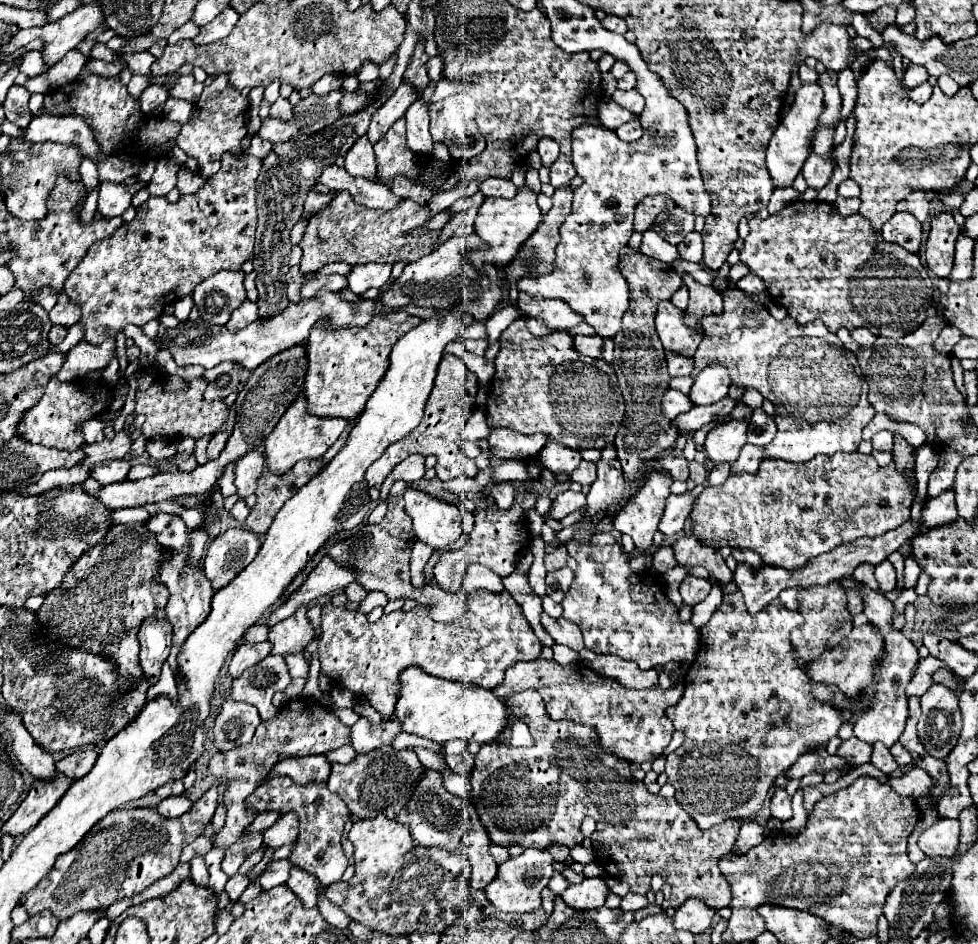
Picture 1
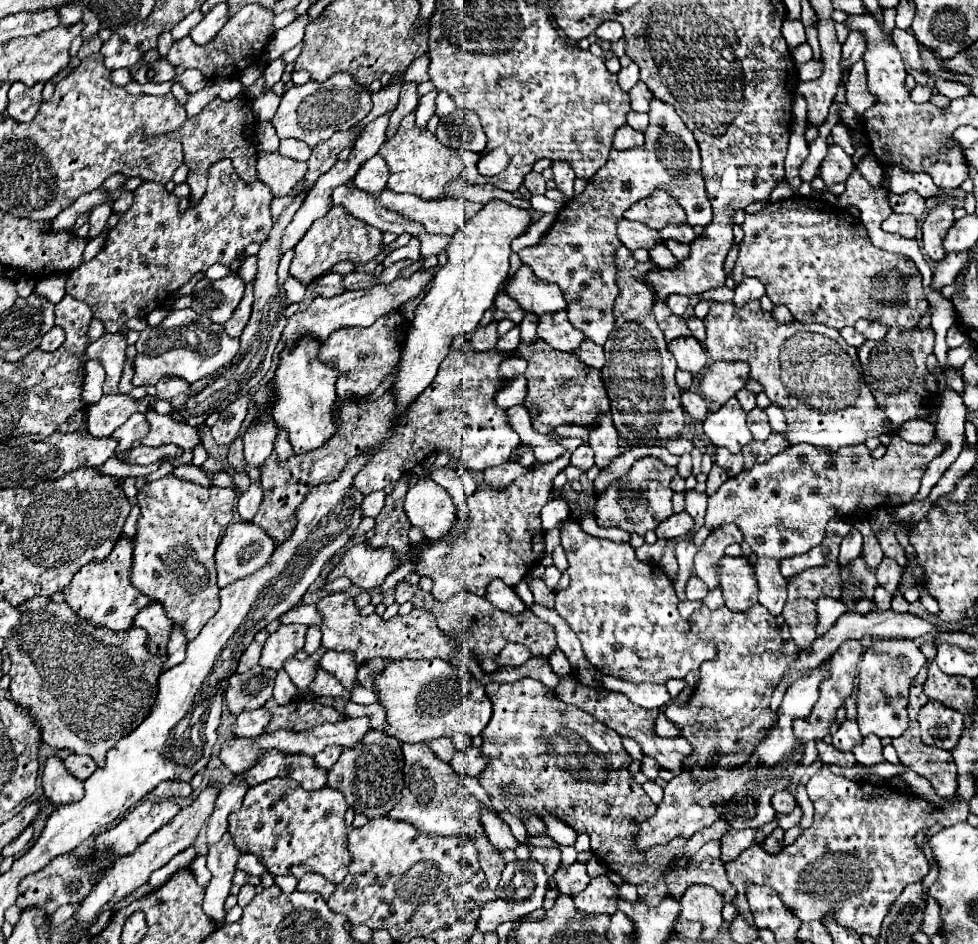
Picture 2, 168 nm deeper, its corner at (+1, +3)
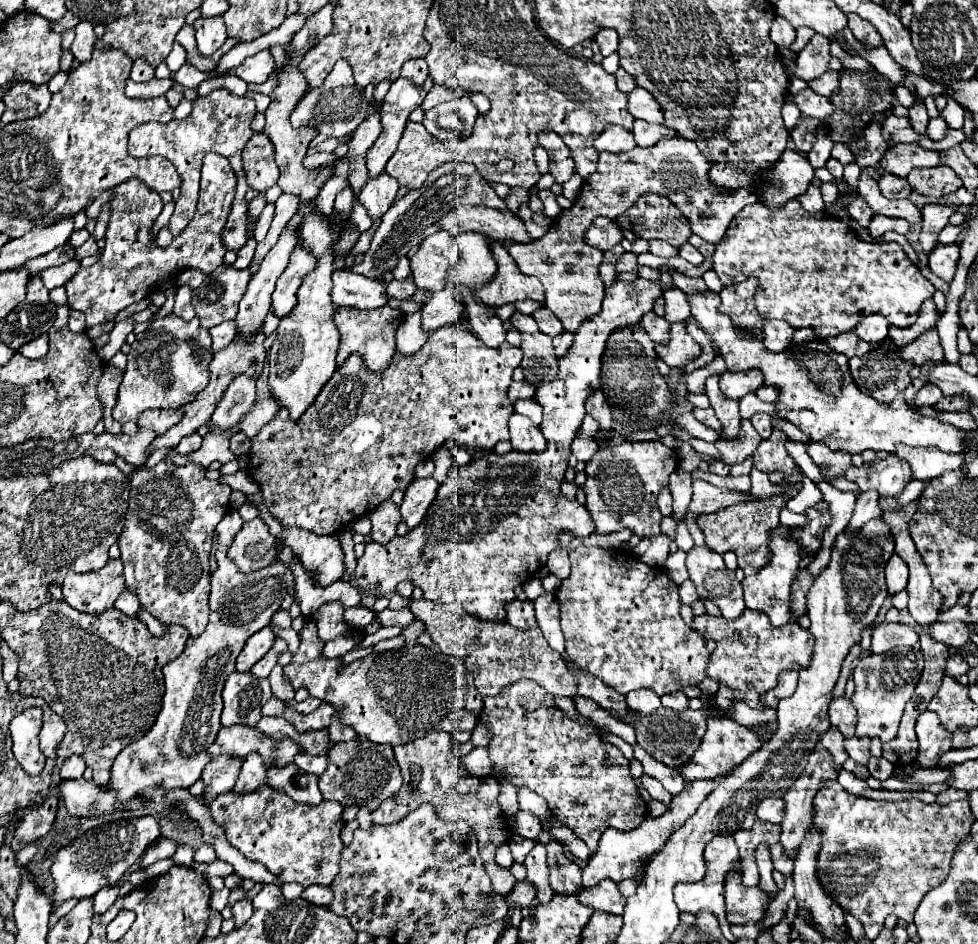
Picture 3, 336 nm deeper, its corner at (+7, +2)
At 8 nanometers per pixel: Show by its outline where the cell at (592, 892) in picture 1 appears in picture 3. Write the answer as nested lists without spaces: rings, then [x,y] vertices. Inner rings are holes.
[[[602,880],[600,884],[596,884],[594,888],[586,888],[578,894],[578,900],[594,910],[602,910],[602,912],[610,912],[610,914],[622,914],[626,900],[618,890],[616,882],[610,880]]]

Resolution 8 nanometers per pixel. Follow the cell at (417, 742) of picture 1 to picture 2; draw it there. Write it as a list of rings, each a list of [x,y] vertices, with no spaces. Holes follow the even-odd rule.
[[[372,659],[368,663],[364,663],[362,667],[358,667],[358,681],[362,687],[366,687],[368,691],[372,691],[372,677],[376,677],[376,673],[380,673],[384,669],[384,659]]]

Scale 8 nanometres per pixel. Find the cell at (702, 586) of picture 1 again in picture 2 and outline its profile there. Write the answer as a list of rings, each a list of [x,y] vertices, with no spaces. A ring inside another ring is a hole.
[[[692,575],[686,583],[686,599],[696,601],[696,599],[704,599],[708,595],[708,587],[702,579],[698,579],[696,575]]]

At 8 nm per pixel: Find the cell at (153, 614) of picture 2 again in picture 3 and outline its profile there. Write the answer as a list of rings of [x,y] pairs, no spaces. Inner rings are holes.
[[[124,590],[124,592],[118,596],[118,600],[116,600],[114,606],[116,606],[118,610],[122,610],[126,616],[132,616],[132,618],[136,618],[136,616],[138,616],[138,610],[140,610],[138,596],[136,596],[134,592],[130,592],[130,590]]]

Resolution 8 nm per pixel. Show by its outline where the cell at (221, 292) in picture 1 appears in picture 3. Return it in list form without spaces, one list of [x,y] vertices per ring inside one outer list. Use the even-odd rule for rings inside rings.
[[[224,268],[218,274],[210,274],[200,288],[192,294],[192,304],[200,318],[202,328],[212,328],[224,320],[234,320],[238,302],[250,282],[248,270]]]

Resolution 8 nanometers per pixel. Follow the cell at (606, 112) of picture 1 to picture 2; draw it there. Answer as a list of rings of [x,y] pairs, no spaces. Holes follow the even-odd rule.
[[[630,111],[628,117],[626,117],[626,123],[636,129],[636,131],[644,131],[648,127],[648,115],[646,113],[636,113],[636,111]]]

